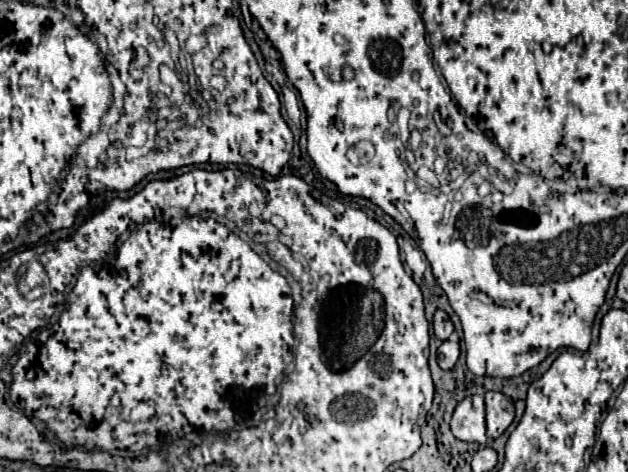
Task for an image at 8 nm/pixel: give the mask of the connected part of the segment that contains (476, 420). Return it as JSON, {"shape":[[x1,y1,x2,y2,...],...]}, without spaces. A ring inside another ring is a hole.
{"shape":[[482,396,464,398,452,416,452,434,464,442,478,442,486,446,486,404]]}

